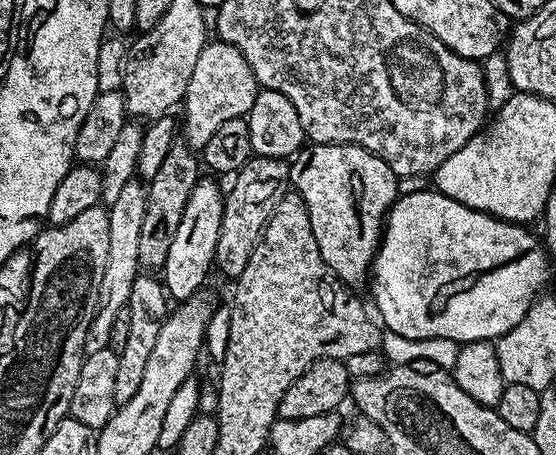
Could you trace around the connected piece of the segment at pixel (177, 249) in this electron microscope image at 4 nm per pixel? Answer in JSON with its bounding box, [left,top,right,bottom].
[162,179,224,302]

